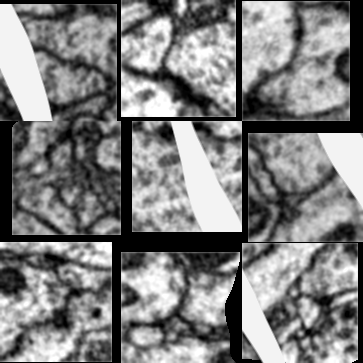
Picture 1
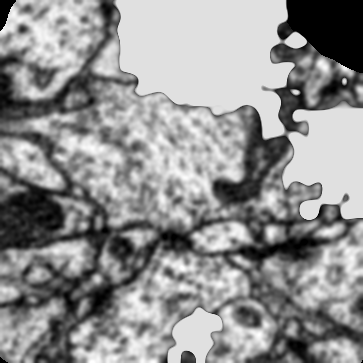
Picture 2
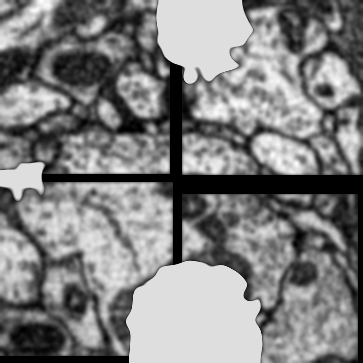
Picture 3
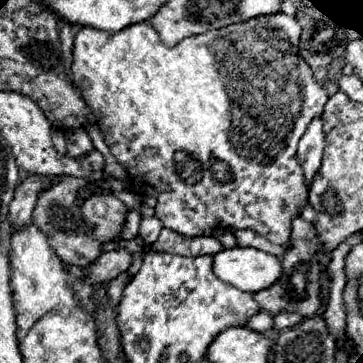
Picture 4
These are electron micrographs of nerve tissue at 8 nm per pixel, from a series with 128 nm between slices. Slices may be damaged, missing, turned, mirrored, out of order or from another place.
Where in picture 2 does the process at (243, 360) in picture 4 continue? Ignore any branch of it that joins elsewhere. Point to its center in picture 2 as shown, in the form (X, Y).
(245, 327)

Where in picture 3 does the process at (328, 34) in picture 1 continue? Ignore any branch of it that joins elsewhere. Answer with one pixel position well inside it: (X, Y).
(66, 296)

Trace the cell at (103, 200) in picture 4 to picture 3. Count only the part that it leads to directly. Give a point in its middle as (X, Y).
(143, 93)

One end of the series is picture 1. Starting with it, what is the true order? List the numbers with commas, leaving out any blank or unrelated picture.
1, 2, 3, 4

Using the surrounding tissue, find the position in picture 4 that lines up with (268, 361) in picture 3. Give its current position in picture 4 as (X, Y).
(354, 107)

